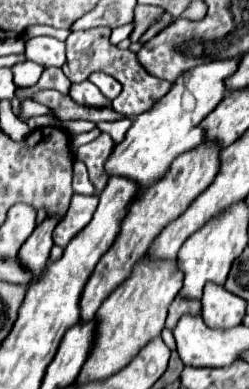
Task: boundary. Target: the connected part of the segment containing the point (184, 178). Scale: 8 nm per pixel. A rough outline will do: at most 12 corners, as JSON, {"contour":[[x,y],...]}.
{"contour":[[214,143],[174,159],[132,203],[80,299],[80,321],[130,275],[150,243],[214,181]]}

